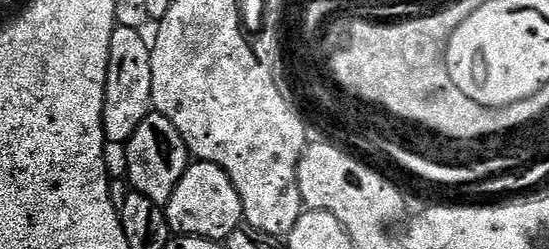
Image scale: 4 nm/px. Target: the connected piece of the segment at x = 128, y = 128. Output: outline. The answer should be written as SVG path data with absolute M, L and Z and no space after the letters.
M118 25L111 35L109 48L109 66L107 67L107 83L103 99L103 131L105 140L110 146L124 146L125 142L135 135L135 127L143 123L143 119L153 109L151 99L151 45L145 41L145 33L140 29L132 29Z

